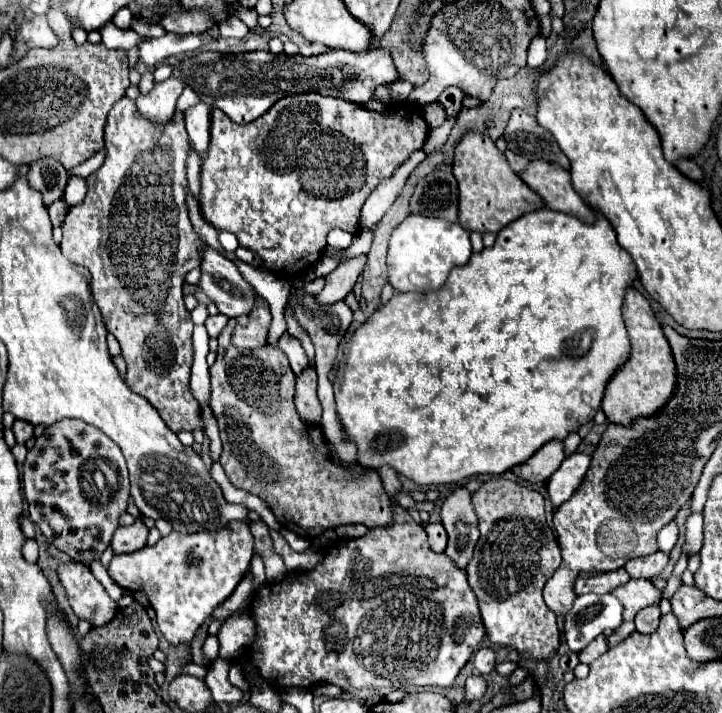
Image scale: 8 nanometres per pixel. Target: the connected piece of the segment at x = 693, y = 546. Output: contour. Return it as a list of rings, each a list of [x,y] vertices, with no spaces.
[[[692,514],[688,517],[686,524],[686,542],[684,542],[684,550],[688,550],[690,554],[696,554],[701,550],[703,544],[703,516],[702,514]]]

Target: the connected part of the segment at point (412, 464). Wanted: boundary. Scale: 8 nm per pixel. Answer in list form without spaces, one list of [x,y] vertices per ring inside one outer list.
[[[540,208],[528,212],[498,232],[492,248],[472,254],[468,264],[452,268],[446,284],[432,292],[394,294],[386,306],[378,308],[350,338],[348,354],[333,382],[336,406],[342,426],[352,442],[358,446],[358,464],[366,468],[392,466],[396,472],[408,476],[416,484],[456,484],[474,474],[504,474],[506,470],[526,462],[538,448],[550,440],[564,440],[580,424],[594,418],[600,410],[606,384],[616,370],[630,358],[630,338],[622,318],[622,304],[626,290],[638,280],[636,264],[630,254],[614,240],[612,224],[596,212],[596,222],[586,224],[564,212]]]

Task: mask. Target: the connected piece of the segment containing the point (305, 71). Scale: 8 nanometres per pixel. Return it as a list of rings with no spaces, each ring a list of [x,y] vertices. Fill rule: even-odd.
[[[368,48],[368,52],[344,52],[344,50],[332,50],[318,56],[288,56],[288,54],[272,54],[272,52],[248,52],[248,54],[222,54],[222,52],[210,52],[202,50],[192,58],[186,58],[182,62],[182,68],[186,84],[200,96],[202,102],[220,108],[226,112],[234,122],[252,122],[258,116],[262,116],[276,100],[290,96],[290,94],[302,94],[302,92],[316,92],[322,96],[334,96],[344,98],[356,104],[364,104],[372,100],[372,94],[376,86],[380,84],[392,84],[400,80],[396,66],[392,64],[392,56],[386,48]]]

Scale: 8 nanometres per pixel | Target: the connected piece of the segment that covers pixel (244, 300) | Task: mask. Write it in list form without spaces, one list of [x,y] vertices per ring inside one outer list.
[[[210,246],[202,248],[200,288],[210,296],[218,310],[230,318],[248,316],[258,300],[256,290],[242,278],[238,266]]]

